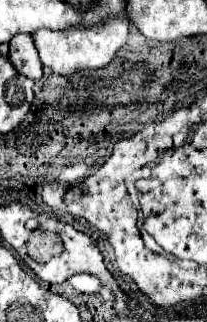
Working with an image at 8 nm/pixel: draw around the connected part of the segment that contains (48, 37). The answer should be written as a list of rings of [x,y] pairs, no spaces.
[[[111,19],[103,27],[89,27],[89,29],[69,29],[69,31],[47,31],[41,29],[33,35],[35,47],[39,51],[41,63],[49,67],[53,73],[69,77],[79,71],[97,71],[111,63],[115,53],[125,45],[129,35],[127,19]]]

